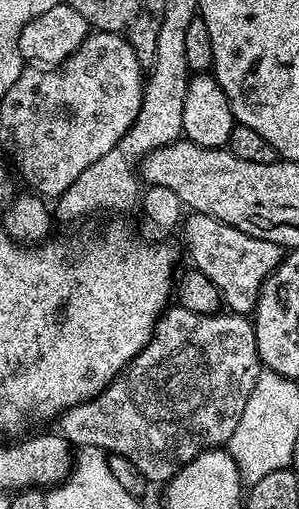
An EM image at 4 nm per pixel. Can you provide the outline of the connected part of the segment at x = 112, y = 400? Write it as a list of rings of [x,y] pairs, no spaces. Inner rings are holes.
[[[178,306],[168,307],[163,315],[160,316],[158,322],[155,323],[155,333],[151,335],[149,343],[132,358],[131,363],[120,372],[115,381],[102,394],[95,396],[91,400],[81,402],[62,413],[57,420],[57,423],[59,423],[58,431],[73,446],[78,446],[79,448],[97,446],[103,452],[112,456],[120,456],[129,462],[133,462],[133,466],[137,466],[137,470],[141,470],[141,474],[145,474],[148,482],[155,482],[155,480],[160,480],[160,482],[169,481],[188,462],[193,458],[197,458],[197,454],[206,452],[209,448],[218,448],[226,445],[227,439],[233,434],[233,430],[237,430],[237,422],[241,422],[241,414],[245,414],[245,402],[249,402],[249,394],[253,394],[253,386],[257,382],[261,371],[261,361],[257,350],[254,323],[243,314],[223,315],[193,314],[193,310],[185,310]]]

